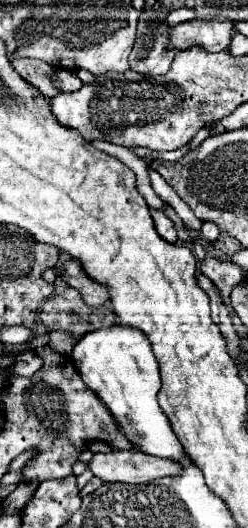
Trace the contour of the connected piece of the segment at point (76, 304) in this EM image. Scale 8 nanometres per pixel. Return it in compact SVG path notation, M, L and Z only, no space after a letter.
M67 288L63 294L45 300L40 312L41 322L49 330L69 330L75 334L75 338L117 322L111 306L91 308L83 302L81 294L75 288Z

